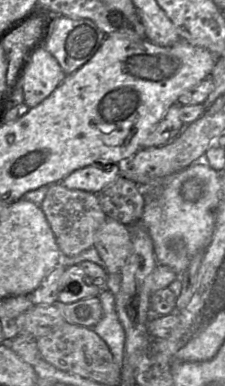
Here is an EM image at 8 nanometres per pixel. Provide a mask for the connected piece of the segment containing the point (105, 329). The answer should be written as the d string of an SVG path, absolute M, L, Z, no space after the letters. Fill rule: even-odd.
M106 289L97 297L103 308L103 316L92 329L104 340L115 362L122 368L125 331L117 315L115 296Z

